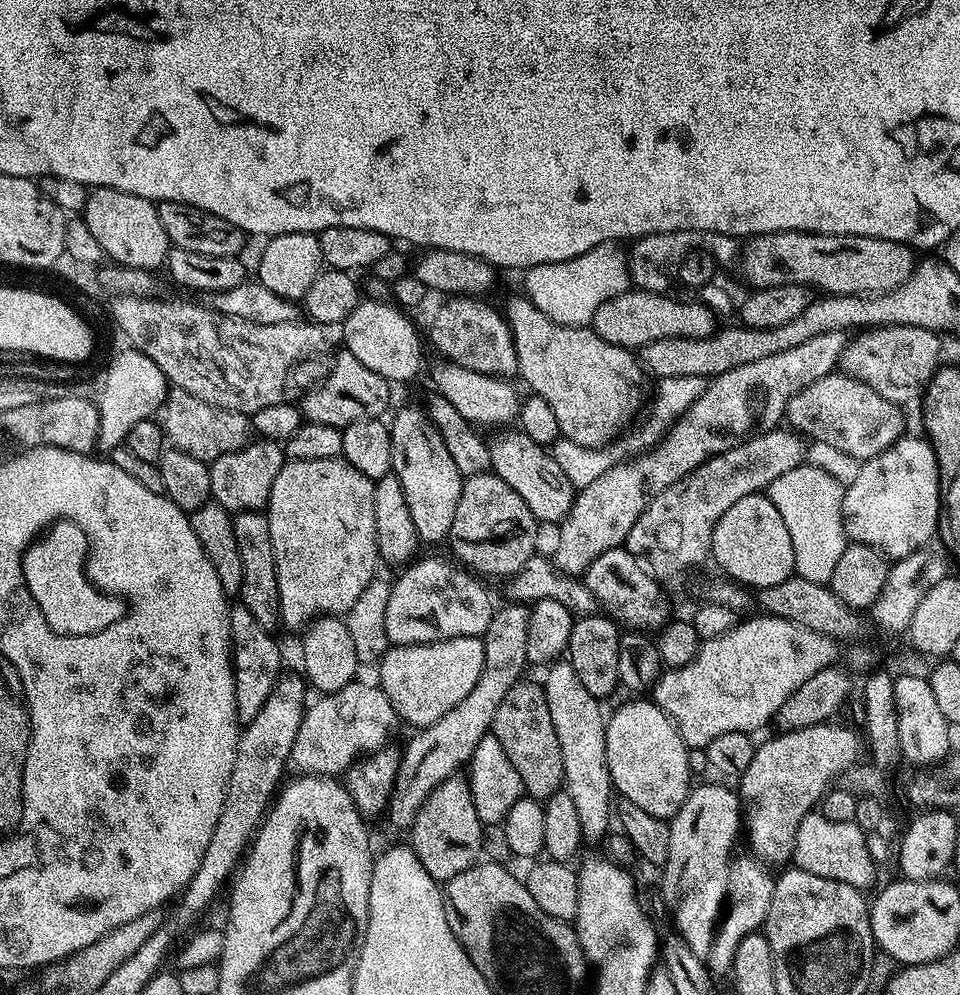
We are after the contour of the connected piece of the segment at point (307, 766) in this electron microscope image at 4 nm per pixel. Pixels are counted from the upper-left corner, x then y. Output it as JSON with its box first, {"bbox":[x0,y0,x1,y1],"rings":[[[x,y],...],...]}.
{"bbox":[288,683,398,778],"rings":[[[360,683],[342,686],[342,690],[321,695],[317,704],[307,705],[288,759],[293,773],[336,778],[347,773],[358,758],[389,747],[388,736],[395,734],[398,725],[394,706],[375,683]]]}

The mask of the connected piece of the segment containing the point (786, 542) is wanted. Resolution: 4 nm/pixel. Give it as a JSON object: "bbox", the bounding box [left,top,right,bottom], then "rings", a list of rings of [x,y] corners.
{"bbox":[710,492,796,590],"rings":[[[759,492],[738,498],[738,502],[722,514],[714,530],[710,556],[713,561],[716,559],[717,566],[724,571],[721,573],[727,579],[752,590],[778,586],[789,580],[796,570],[790,530],[786,530],[786,522],[782,522],[778,506],[774,506],[768,495]]]}

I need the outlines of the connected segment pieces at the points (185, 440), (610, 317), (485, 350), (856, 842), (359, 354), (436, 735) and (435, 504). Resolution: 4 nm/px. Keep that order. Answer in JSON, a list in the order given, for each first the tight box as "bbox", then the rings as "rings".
[{"bbox":[162,387,250,462],"rings":[[[173,387],[164,398],[162,427],[171,447],[205,462],[243,448],[250,440],[250,420],[245,413],[219,408],[202,398],[194,398],[194,394],[178,387]]]},{"bbox":[590,290,718,350],"rings":[[[639,290],[620,293],[598,307],[590,327],[606,342],[629,350],[644,348],[648,343],[657,342],[658,338],[689,336],[700,340],[717,331],[718,316],[707,305],[701,302],[683,304],[682,301],[671,300],[670,297],[668,294]]]},{"bbox":[432,296,516,376],"rings":[[[453,296],[445,299],[445,304],[432,316],[432,344],[441,352],[445,361],[461,364],[463,368],[482,370],[487,376],[504,376],[513,371],[516,362],[514,338],[508,328],[508,321],[499,311],[496,312],[485,301],[470,296]]]},{"bbox":[791,810,878,890],"rings":[[[819,810],[810,811],[806,814],[806,818],[802,818],[798,834],[794,838],[791,863],[810,874],[818,874],[818,878],[846,882],[861,890],[868,890],[868,887],[875,882],[878,872],[874,858],[870,858],[868,836],[865,831],[854,820],[830,822],[830,818],[822,818]]]},{"bbox":[346,302,420,381],"rings":[[[362,302],[356,308],[354,314],[350,314],[350,318],[346,321],[346,329],[348,328],[348,344],[346,351],[354,354],[354,358],[358,358],[358,362],[362,362],[362,366],[370,366],[374,370],[374,374],[383,376],[389,381],[408,380],[411,376],[416,376],[420,372],[420,332],[416,328],[412,328],[412,324],[408,320],[404,320],[405,313],[398,310],[395,303],[389,304],[368,304]]]},{"bbox":[386,602,529,829],"rings":[[[520,602],[505,603],[505,608],[497,607],[492,614],[490,626],[483,634],[484,661],[482,674],[478,674],[478,682],[474,682],[474,690],[454,706],[454,710],[446,710],[438,722],[419,729],[416,737],[402,748],[400,765],[396,781],[392,787],[392,797],[388,800],[386,817],[396,828],[407,829],[420,812],[429,794],[443,780],[455,775],[463,769],[474,754],[474,746],[489,735],[494,714],[510,691],[525,675],[524,668],[528,664],[526,654],[526,634],[528,633],[529,609]]]},{"bbox":[390,404,462,542],"rings":[[[408,404],[405,408],[400,408],[396,412],[396,417],[390,420],[390,427],[392,430],[392,472],[398,478],[398,482],[402,482],[402,491],[406,494],[406,503],[410,505],[410,515],[414,518],[414,530],[418,530],[421,541],[428,542],[428,540],[447,541],[448,531],[454,522],[454,510],[458,510],[458,498],[460,497],[460,486],[462,477],[458,466],[454,466],[454,458],[450,458],[450,450],[446,446],[446,442],[442,438],[442,434],[438,430],[438,426],[428,415],[423,407],[415,408],[414,405]]]}]

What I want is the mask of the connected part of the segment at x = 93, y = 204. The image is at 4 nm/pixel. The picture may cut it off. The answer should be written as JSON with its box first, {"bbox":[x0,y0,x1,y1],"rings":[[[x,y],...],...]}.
{"bbox":[82,187,170,270],"rings":[[[93,187],[88,193],[82,218],[113,265],[156,270],[159,264],[161,267],[167,261],[170,247],[168,235],[166,230],[162,230],[162,218],[158,218],[153,201],[126,194],[122,190]]]}

